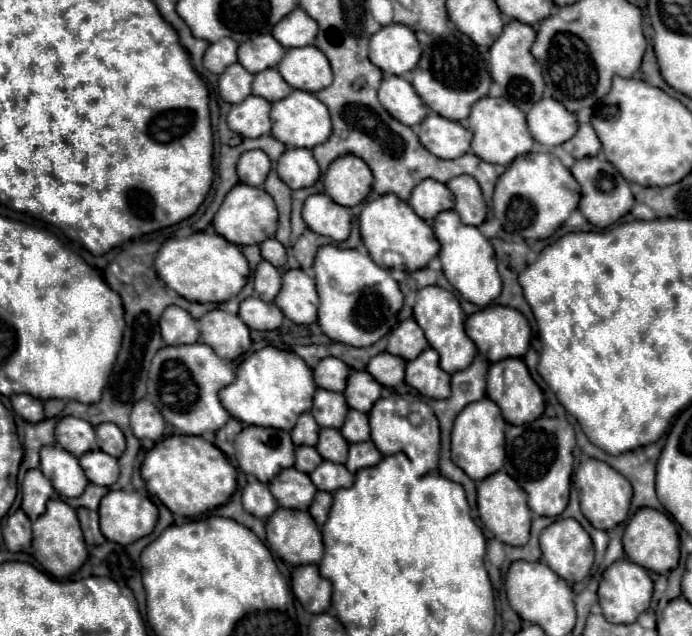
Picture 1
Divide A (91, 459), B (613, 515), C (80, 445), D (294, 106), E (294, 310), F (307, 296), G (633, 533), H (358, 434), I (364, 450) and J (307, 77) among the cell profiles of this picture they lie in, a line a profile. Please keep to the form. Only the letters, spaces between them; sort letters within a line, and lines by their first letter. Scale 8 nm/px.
A
B
C
D
E F
G
H
I
J

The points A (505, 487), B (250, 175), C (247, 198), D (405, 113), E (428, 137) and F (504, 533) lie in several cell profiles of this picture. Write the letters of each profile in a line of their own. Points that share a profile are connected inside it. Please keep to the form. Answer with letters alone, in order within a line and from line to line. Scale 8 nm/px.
A F
B
C
D
E

